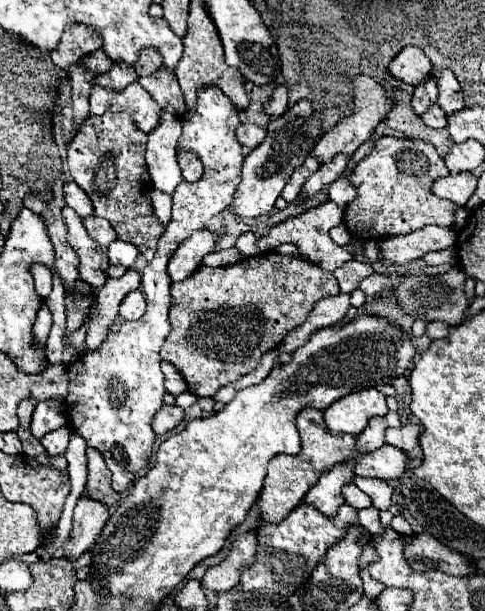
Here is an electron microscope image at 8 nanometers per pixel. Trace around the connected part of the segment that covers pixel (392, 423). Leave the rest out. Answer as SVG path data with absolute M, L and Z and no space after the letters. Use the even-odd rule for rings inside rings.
M388 411L384 417L370 419L368 427L356 437L356 451L370 453L384 445L384 431L388 427L400 427L400 415L396 411Z

